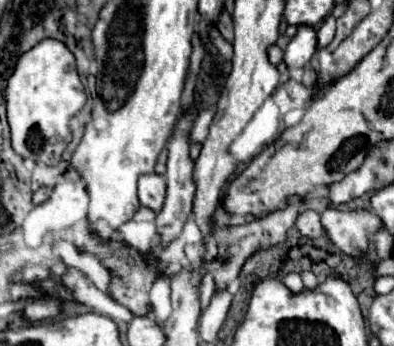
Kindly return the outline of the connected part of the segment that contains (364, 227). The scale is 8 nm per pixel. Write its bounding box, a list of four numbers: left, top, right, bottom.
[321,207,373,255]

